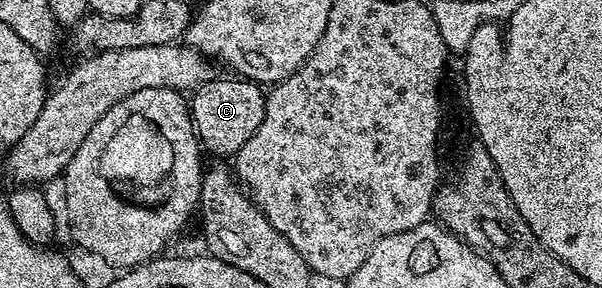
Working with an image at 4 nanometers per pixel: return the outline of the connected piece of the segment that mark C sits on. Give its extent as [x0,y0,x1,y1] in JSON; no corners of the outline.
[188,75,266,159]

